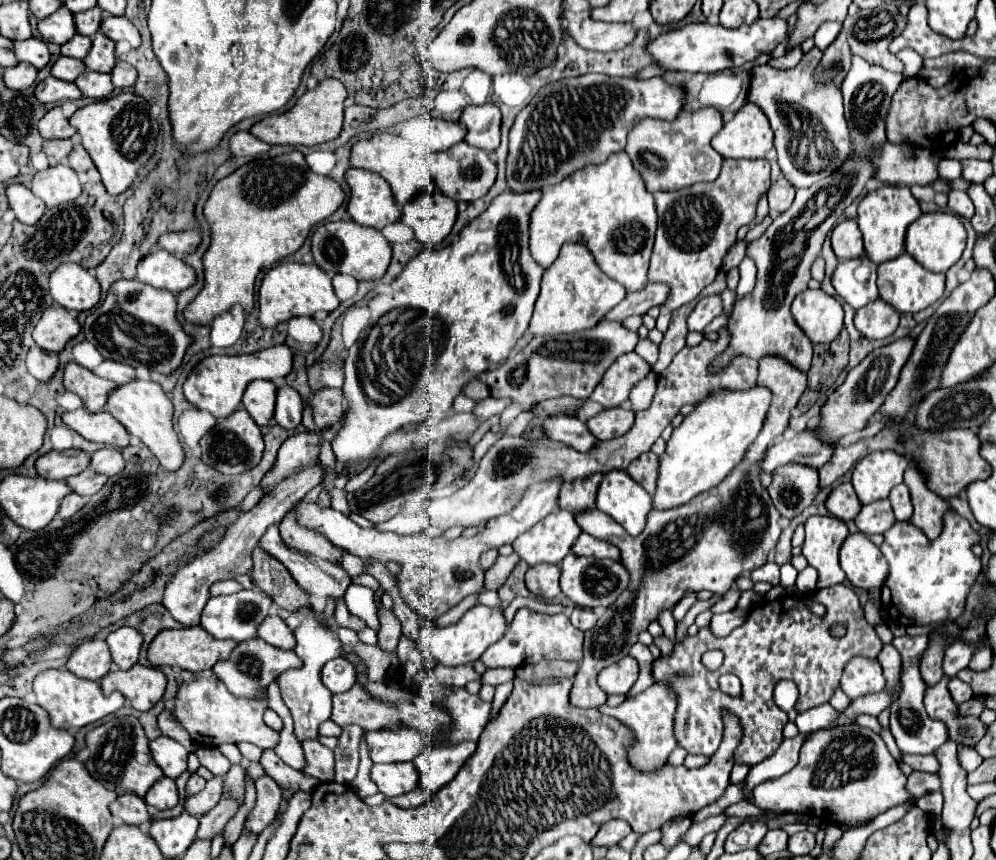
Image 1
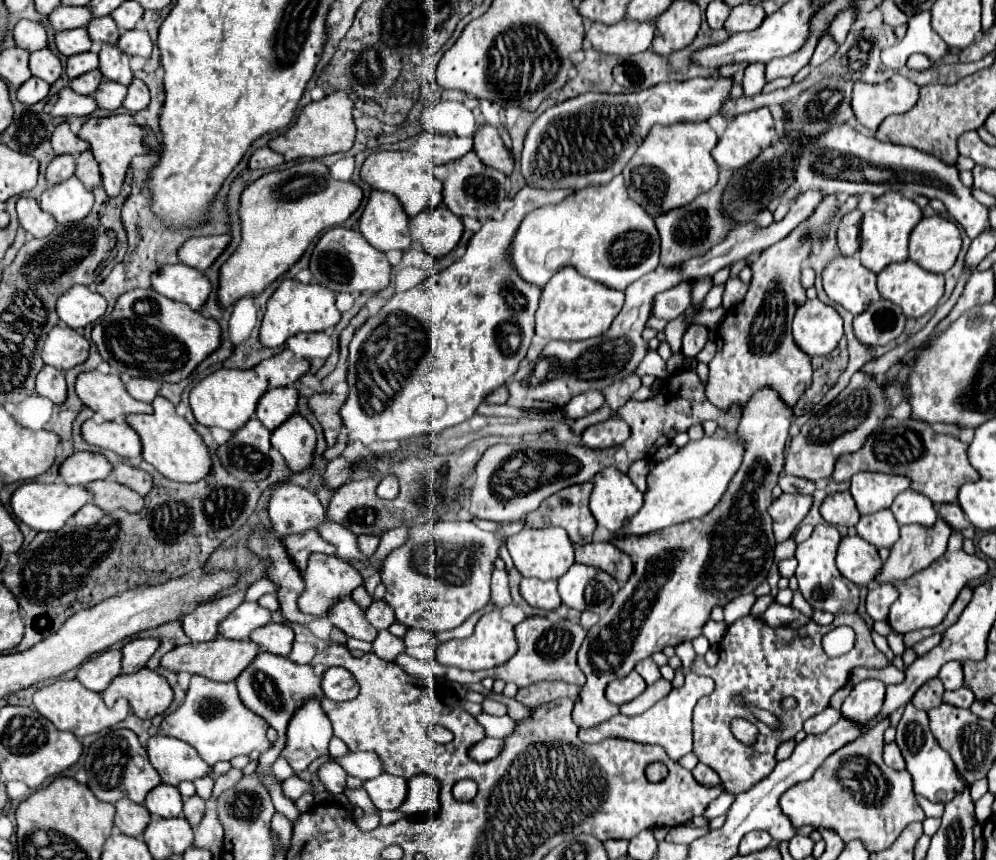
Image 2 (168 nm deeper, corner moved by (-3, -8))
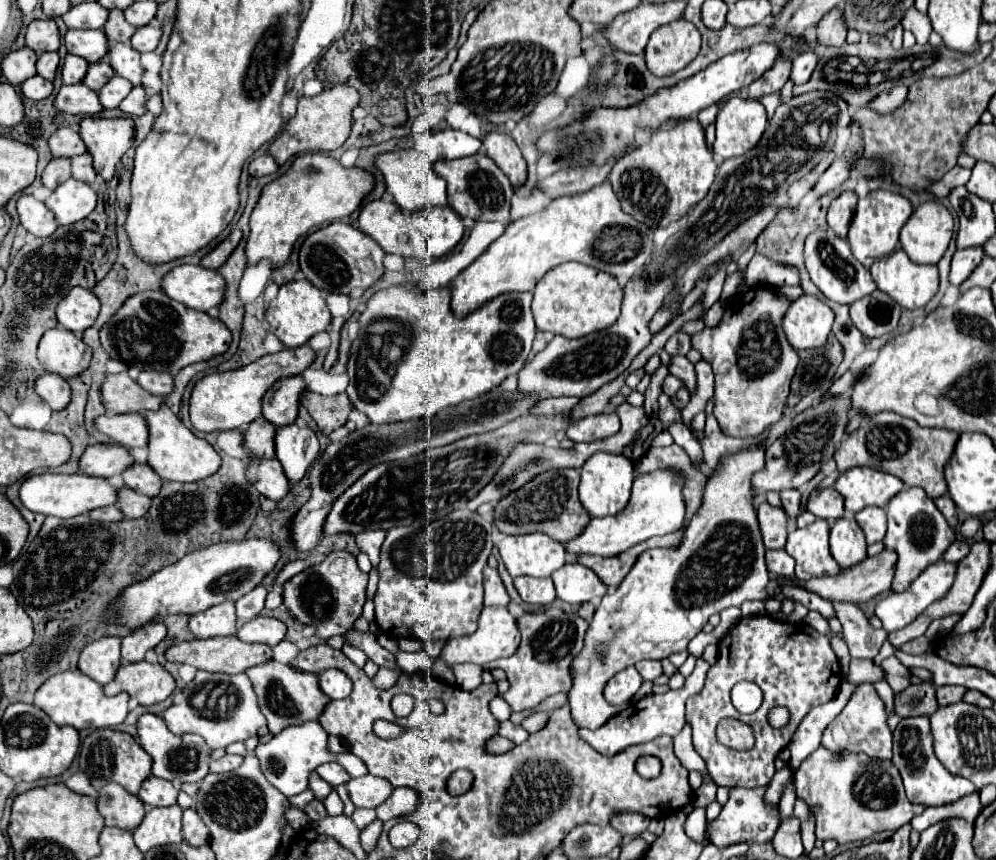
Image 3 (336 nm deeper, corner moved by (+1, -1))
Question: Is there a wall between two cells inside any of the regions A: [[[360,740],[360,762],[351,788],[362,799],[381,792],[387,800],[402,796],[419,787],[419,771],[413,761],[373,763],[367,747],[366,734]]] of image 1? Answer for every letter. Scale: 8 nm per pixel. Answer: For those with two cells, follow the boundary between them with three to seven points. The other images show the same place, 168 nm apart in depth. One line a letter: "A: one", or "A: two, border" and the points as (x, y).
A: two, border (374, 763), (370, 767), (369, 774), (378, 791)

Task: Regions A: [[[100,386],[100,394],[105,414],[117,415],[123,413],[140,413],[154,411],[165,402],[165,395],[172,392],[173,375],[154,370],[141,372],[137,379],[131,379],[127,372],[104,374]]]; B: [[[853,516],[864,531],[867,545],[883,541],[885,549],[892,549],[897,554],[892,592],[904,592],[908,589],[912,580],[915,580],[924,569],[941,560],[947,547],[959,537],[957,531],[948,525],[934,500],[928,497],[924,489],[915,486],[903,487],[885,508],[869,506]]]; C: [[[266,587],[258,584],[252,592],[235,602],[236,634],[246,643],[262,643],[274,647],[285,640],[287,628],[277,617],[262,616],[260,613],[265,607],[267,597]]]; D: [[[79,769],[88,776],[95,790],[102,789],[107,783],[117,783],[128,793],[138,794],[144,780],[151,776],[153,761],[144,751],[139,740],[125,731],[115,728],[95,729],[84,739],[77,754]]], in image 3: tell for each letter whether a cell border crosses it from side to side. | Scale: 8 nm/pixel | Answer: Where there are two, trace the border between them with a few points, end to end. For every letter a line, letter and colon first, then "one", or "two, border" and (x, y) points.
A: two, border (135, 379), (145, 390), (164, 396)
B: two, border (885, 508), (886, 531), (883, 540)
C: two, border (260, 614), (245, 622), (236, 631)
D: one

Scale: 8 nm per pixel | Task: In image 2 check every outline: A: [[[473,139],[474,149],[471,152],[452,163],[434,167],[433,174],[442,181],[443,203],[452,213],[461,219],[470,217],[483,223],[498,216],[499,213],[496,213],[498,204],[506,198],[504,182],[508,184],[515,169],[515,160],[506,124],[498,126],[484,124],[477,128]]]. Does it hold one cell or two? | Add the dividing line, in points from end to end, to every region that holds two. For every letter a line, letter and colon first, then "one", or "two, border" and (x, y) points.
A: two, border (474, 149), (484, 163), (499, 169), (508, 179)

